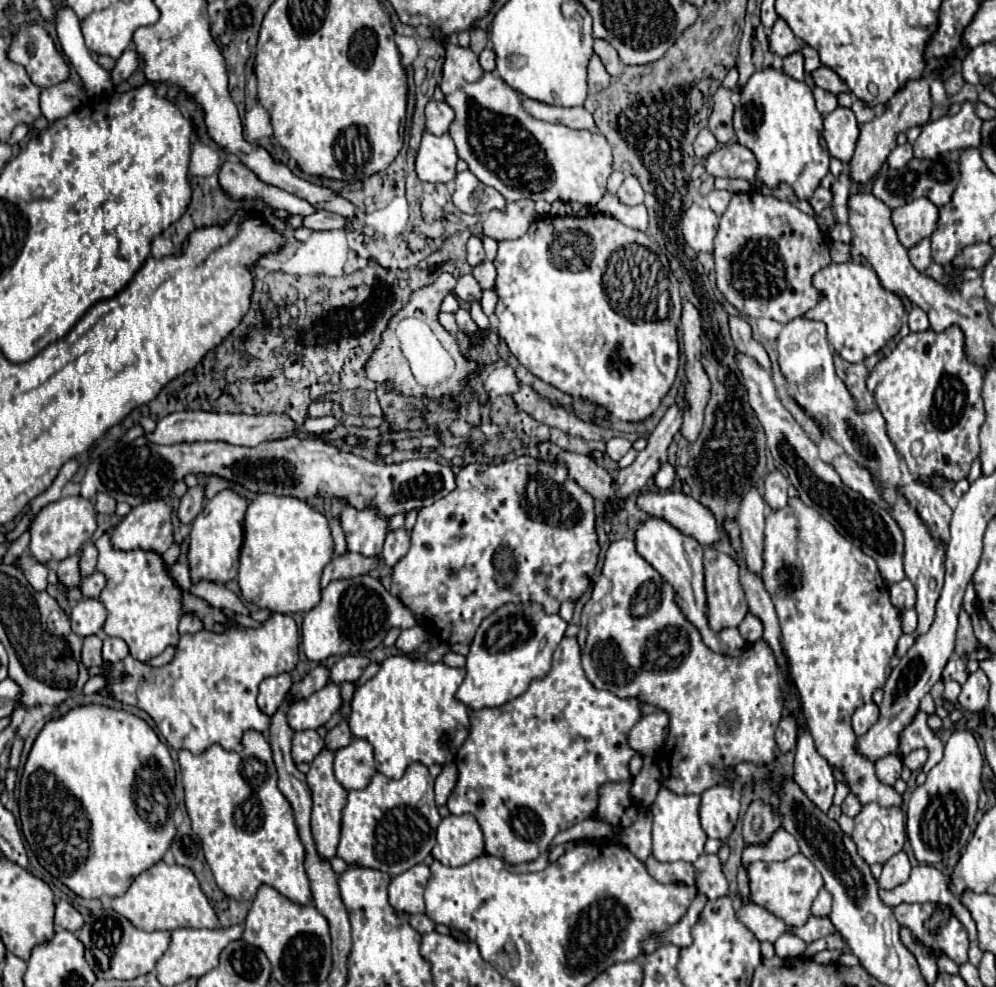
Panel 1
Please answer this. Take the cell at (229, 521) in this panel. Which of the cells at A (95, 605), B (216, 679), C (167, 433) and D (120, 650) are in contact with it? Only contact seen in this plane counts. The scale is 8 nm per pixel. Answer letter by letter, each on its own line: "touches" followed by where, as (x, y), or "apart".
A: apart
B: apart
C: apart
D: apart

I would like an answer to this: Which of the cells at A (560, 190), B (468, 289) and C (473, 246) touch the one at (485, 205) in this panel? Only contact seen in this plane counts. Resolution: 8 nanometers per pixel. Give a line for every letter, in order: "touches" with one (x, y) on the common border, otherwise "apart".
A: touches (487, 184)
B: apart
C: apart

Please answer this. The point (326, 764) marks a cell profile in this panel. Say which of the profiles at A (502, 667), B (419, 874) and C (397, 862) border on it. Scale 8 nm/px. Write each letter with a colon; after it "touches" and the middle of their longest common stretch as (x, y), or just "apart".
A: apart
B: apart
C: touches (340, 823)

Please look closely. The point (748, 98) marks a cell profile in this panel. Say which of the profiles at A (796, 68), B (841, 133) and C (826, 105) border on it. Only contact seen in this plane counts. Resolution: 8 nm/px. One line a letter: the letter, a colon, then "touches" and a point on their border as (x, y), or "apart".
A: touches (790, 75)
B: touches (822, 139)
C: touches (815, 103)

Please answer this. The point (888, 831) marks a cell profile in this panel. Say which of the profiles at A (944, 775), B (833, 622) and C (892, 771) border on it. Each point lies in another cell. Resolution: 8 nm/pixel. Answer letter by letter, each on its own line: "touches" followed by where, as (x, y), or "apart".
A: touches (905, 823)
B: touches (882, 805)
C: apart

